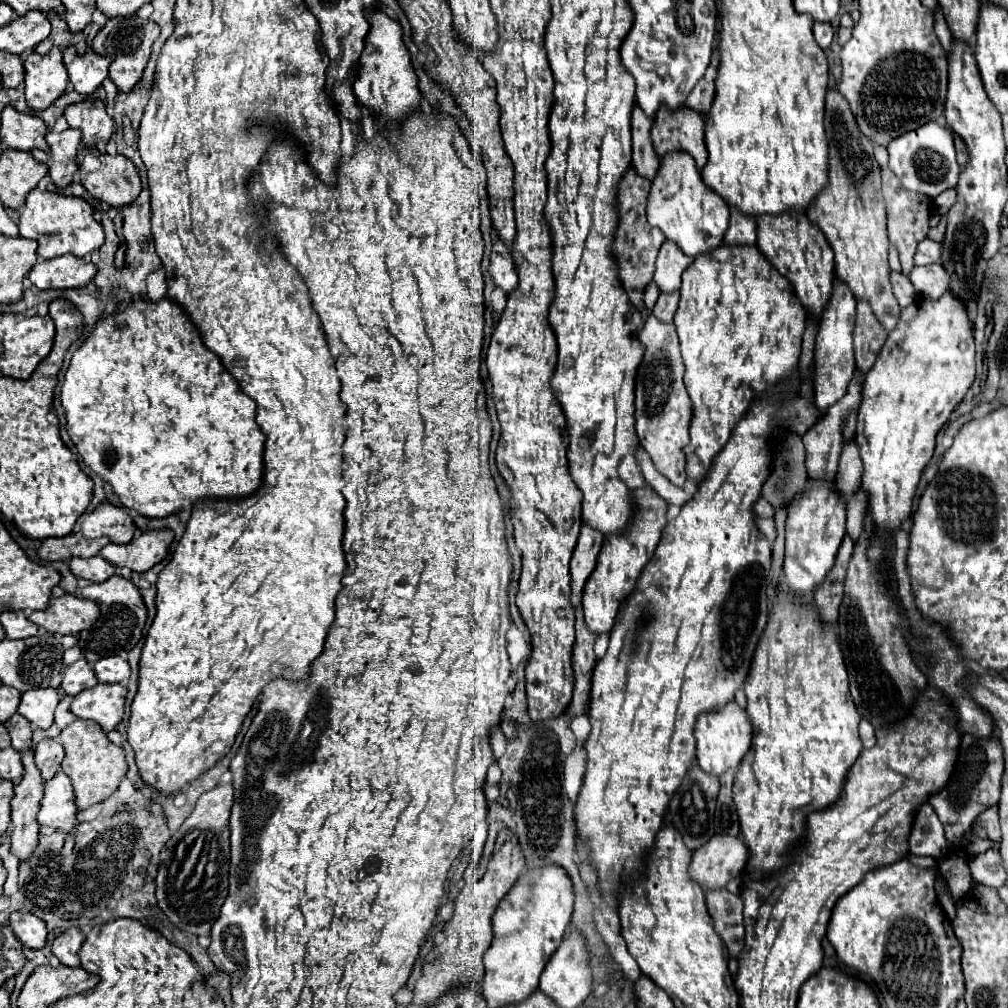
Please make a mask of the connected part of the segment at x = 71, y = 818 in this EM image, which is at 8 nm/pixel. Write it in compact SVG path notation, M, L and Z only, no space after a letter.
M58 771L52 777L52 781L46 783L44 799L40 803L38 823L50 825L62 833L72 833L78 825L76 815L78 815L78 807L76 807L72 783L70 783L68 775Z

